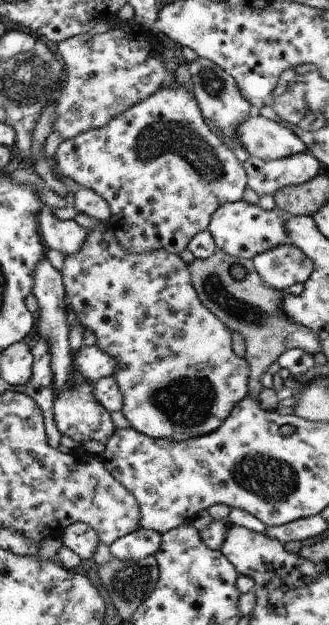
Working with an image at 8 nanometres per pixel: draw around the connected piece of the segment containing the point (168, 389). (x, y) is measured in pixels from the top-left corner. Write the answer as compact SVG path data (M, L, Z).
M106 229L105 233L101 231L91 230L87 233L87 241L81 245L81 249L75 255L69 255L64 259L61 280L64 284L64 295L67 296L68 309L70 314L77 315L77 319L81 321L81 325L85 330L95 334L97 337L96 347L103 349L107 355L115 357L115 373L114 377L123 393L123 415L131 424L131 428L151 437L151 439L169 439L169 441L187 441L187 439L195 439L209 433L213 433L223 425L223 421L231 414L235 405L243 400L248 393L248 378L250 366L243 357L237 357L232 349L232 333L225 327L221 321L207 307L201 303L197 296L197 291L191 285L191 275L188 264L173 253L167 253L163 249L155 249L155 251L147 251L147 253L127 253L115 239L115 235L111 230Z

